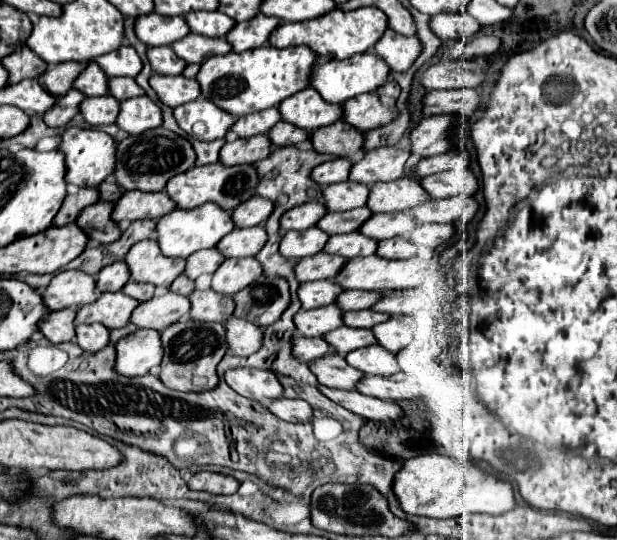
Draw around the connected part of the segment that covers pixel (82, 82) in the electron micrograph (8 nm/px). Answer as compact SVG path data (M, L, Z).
M90 61L86 69L74 79L74 89L84 93L86 97L100 97L108 95L106 81L108 81L106 73L102 73L102 69L94 61Z

